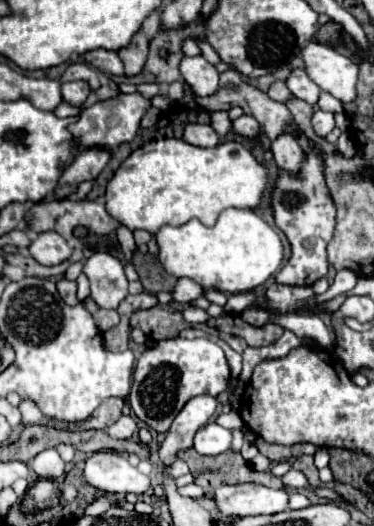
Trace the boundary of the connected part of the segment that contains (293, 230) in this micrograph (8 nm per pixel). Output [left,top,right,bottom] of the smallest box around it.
[270,152,336,286]

